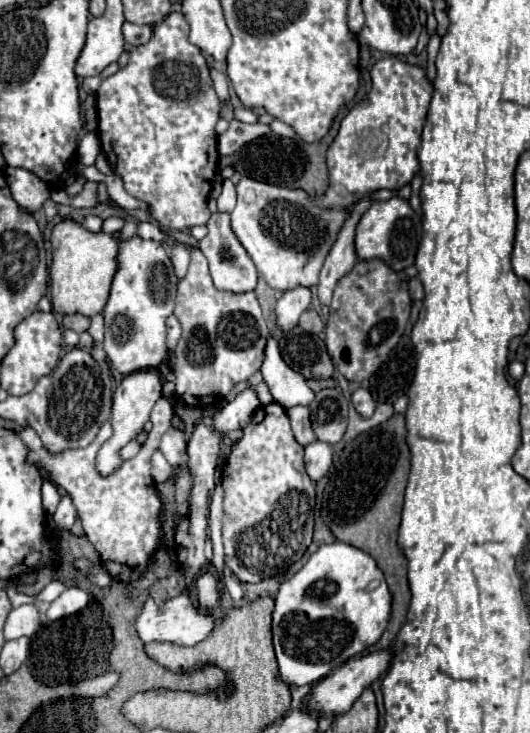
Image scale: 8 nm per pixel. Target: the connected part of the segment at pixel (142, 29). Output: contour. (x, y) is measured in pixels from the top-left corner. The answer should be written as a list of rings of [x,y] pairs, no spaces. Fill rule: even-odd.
[[[124,23],[124,40],[128,45],[142,45],[150,39],[152,27],[150,25],[134,25],[134,23]]]

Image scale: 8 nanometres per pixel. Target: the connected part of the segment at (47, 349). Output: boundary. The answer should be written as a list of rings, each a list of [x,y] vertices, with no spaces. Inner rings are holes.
[[[36,311],[16,327],[14,337],[16,345],[2,359],[2,389],[6,389],[8,395],[26,395],[34,389],[40,377],[50,375],[58,365],[62,351],[62,331],[52,313]]]

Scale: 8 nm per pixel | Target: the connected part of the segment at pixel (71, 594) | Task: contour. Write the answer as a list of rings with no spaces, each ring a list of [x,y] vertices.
[[[70,587],[56,601],[50,603],[46,617],[48,617],[48,621],[58,621],[62,617],[74,615],[80,609],[84,609],[88,605],[88,601],[90,601],[90,595],[86,591],[82,591],[78,587]]]

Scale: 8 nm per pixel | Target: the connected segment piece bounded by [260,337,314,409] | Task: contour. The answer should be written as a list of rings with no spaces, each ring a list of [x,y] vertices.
[[[272,337],[268,339],[260,373],[270,387],[274,401],[286,409],[290,409],[294,405],[310,405],[310,401],[314,399],[314,391],[306,385],[306,379],[300,373],[292,371],[282,361],[278,343]]]

